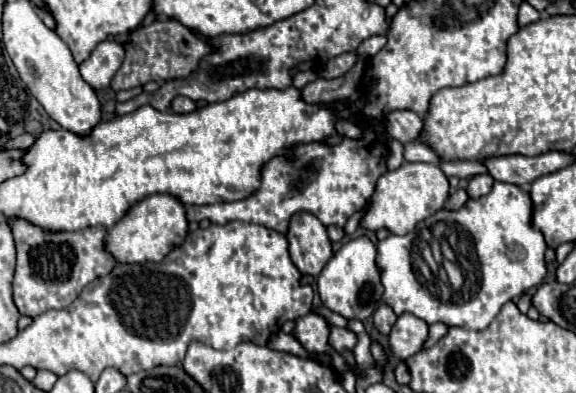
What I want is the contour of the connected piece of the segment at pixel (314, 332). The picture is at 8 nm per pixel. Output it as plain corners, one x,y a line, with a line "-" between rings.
309,312
307,316
295,320
293,336
299,340
299,344
301,344
313,358
317,358
317,356
321,356
321,354
329,354
335,368
339,372
350,371
341,354
331,348
331,344
329,344
329,340
327,340
327,336
329,336
329,324
327,324
321,316

